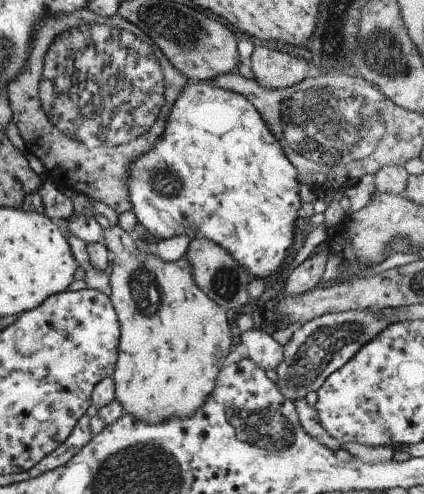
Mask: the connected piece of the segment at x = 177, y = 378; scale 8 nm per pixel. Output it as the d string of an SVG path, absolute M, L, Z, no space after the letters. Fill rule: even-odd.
M117 225L105 228L102 238L112 260L107 272L108 298L119 328L117 360L110 376L114 383L114 398L121 404L123 413L145 423L156 424L170 417L189 417L211 393L223 358L229 352L231 330L225 310L209 300L195 285L185 255L177 261L163 261L154 256L151 249L137 249L135 237Z

